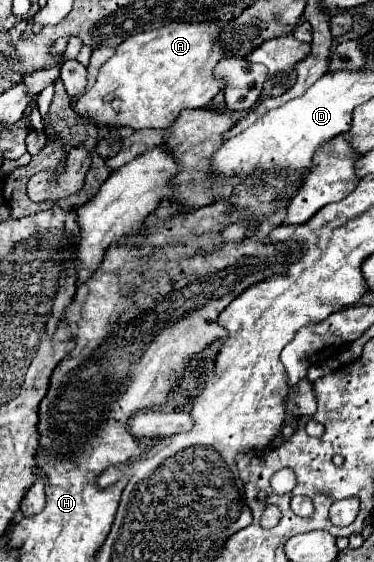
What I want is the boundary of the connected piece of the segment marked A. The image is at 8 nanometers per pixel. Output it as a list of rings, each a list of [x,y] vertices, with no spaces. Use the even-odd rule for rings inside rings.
[[[212,20],[212,22],[202,22],[202,24],[174,24],[174,22],[170,22],[170,24],[164,24],[162,28],[140,32],[140,34],[134,34],[134,36],[126,38],[116,48],[114,56],[100,68],[96,84],[82,96],[82,100],[76,100],[74,112],[80,114],[80,116],[86,116],[86,118],[94,118],[96,122],[100,122],[104,126],[132,126],[134,130],[140,130],[140,128],[168,128],[178,118],[178,114],[182,110],[186,110],[186,108],[206,108],[206,104],[224,88],[224,80],[220,80],[220,78],[214,76],[214,68],[224,58],[224,52],[226,52],[226,48],[222,48],[222,42],[220,42],[220,34],[222,34],[224,26],[226,26],[226,22],[222,22],[222,20]],[[112,102],[118,104],[118,112],[112,108]]]

